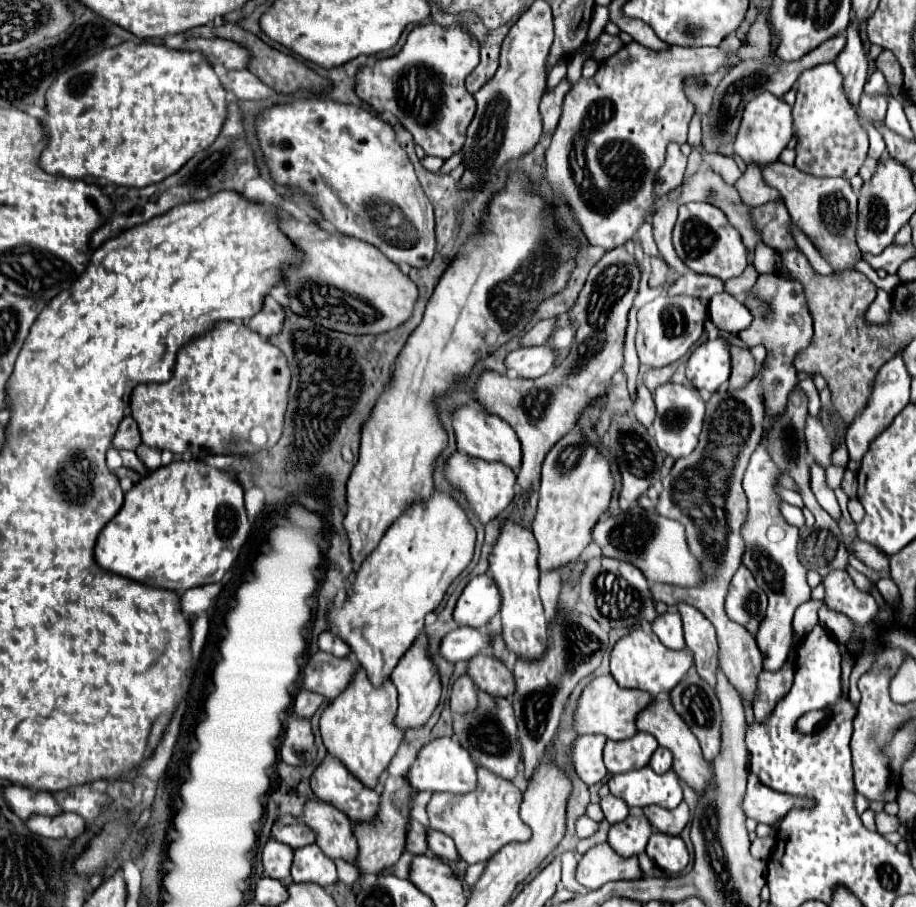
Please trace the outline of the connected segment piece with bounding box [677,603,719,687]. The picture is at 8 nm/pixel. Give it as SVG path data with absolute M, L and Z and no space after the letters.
M677 603L677 611L683 619L685 643L687 643L687 649L693 653L697 673L711 687L715 687L715 669L719 665L715 627L705 619L703 613L699 613L689 603Z

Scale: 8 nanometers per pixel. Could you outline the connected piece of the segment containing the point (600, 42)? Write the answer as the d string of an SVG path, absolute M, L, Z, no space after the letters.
M603 35L597 39L597 45L593 49L593 59L595 61L605 61L609 59L611 55L615 55L619 49L623 47L623 41L619 37L613 37L613 35Z

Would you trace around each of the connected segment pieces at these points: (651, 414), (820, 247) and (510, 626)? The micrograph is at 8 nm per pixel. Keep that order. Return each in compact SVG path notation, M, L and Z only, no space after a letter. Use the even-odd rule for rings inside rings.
M639 385L637 387L637 401L633 405L633 411L639 419L639 423L643 423L645 427L649 427L655 419L655 403L653 403L653 393L645 387L645 385Z
M771 163L763 167L763 177L771 187L775 187L781 193L791 221L801 233L809 237L815 249L833 267L833 275L845 269L853 269L853 265L861 259L861 251L855 243L857 195L853 193L849 181L841 177L813 177L785 163Z
M507 521L489 557L489 569L495 583L501 589L501 619L503 619L503 639L507 649L521 659L537 661L543 657L549 637L547 621L543 615L543 605L539 599L539 569L537 569L537 543L531 531L519 523Z

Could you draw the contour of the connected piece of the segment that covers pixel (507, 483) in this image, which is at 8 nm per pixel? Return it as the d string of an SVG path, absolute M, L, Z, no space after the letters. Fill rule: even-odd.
M457 451L445 461L445 475L453 485L457 485L465 493L467 501L471 503L471 507L475 509L475 513L483 525L493 521L513 501L515 473L509 467L503 467L503 463L491 463L491 461L475 459L467 453Z

